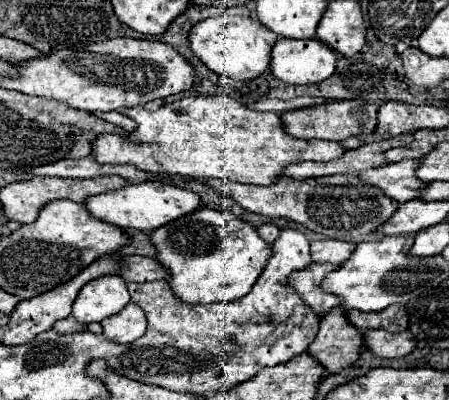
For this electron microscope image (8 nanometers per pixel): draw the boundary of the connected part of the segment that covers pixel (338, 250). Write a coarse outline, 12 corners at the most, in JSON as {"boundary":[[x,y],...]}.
{"boundary":[[343,240],[311,244],[313,264],[343,264],[355,244]]}

